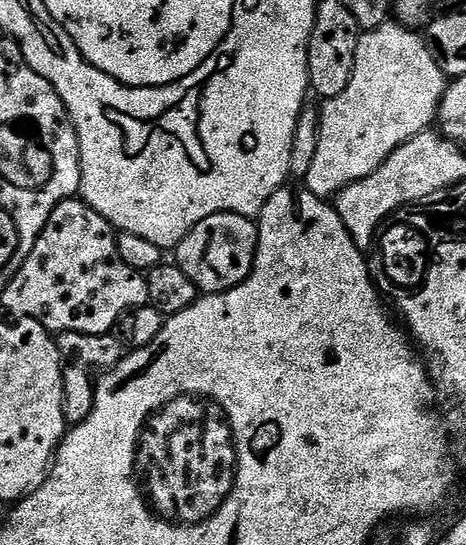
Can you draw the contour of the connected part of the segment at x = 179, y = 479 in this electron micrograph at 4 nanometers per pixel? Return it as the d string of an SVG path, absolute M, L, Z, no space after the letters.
M179 397L170 402L169 405L162 406L158 412L153 413L148 418L148 423L145 425L143 433L140 434L140 444L136 446L136 467L142 474L142 485L146 490L147 500L160 516L173 523L207 521L209 517L213 517L220 510L222 503L230 495L232 485L236 482L236 470L238 468L238 445L232 436L232 427L228 424L223 409L207 399L194 397Z

